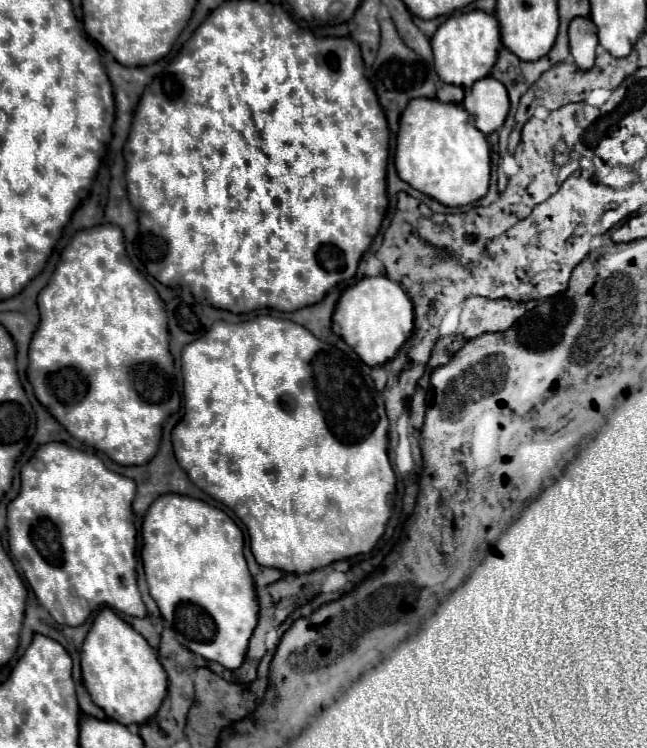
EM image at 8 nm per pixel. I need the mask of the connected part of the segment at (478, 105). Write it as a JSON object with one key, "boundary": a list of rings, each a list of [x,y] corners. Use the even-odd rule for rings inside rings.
{"boundary":[[[491,75],[485,79],[479,79],[465,93],[463,107],[475,117],[475,127],[481,133],[489,135],[503,125],[509,113],[507,89],[501,81],[497,81]]]}

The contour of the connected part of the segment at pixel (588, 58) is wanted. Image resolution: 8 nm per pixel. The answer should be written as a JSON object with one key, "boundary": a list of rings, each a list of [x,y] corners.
{"boundary":[[[589,17],[573,19],[569,25],[569,47],[575,65],[581,69],[591,69],[597,51],[597,27]]]}

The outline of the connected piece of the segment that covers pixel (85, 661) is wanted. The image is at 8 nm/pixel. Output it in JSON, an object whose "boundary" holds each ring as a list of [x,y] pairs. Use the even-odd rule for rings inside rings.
{"boundary":[[[109,607],[101,609],[95,617],[83,649],[81,649],[83,683],[105,715],[121,725],[145,723],[151,719],[167,693],[167,673],[161,667],[155,649],[131,625],[119,619]]]}

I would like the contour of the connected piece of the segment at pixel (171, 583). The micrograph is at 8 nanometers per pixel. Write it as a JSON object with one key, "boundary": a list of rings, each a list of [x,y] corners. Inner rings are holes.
{"boundary":[[[165,493],[151,503],[143,519],[141,537],[141,557],[151,597],[155,599],[163,619],[177,633],[177,641],[205,659],[217,661],[227,669],[237,669],[243,663],[247,641],[257,625],[257,597],[243,557],[243,533],[237,523],[225,511],[211,507],[205,501]]]}

